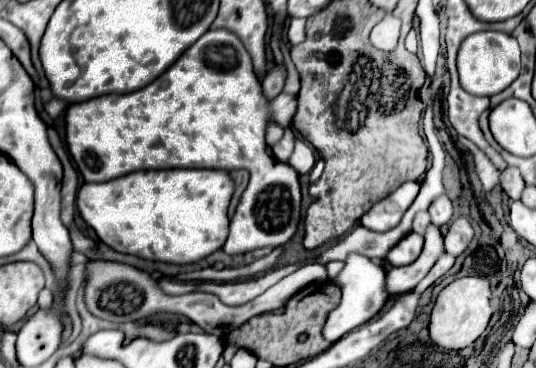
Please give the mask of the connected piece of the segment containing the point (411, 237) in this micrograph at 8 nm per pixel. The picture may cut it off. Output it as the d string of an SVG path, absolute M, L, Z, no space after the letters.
M411 232L397 246L393 246L389 250L387 262L389 262L389 266L405 266L405 264L411 264L421 254L421 248L423 248L423 236Z

